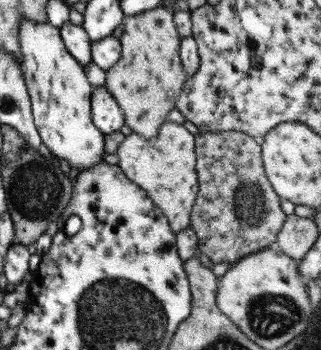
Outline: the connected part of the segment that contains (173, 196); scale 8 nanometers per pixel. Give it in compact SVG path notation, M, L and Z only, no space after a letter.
M165 121L154 138L145 139L142 135L135 132L125 136L125 139L118 147L117 155L119 157L118 166L122 169L122 172L147 193L156 206L160 207L170 223L170 229L177 233L189 228L191 210L195 205L198 194L195 136L183 124Z

